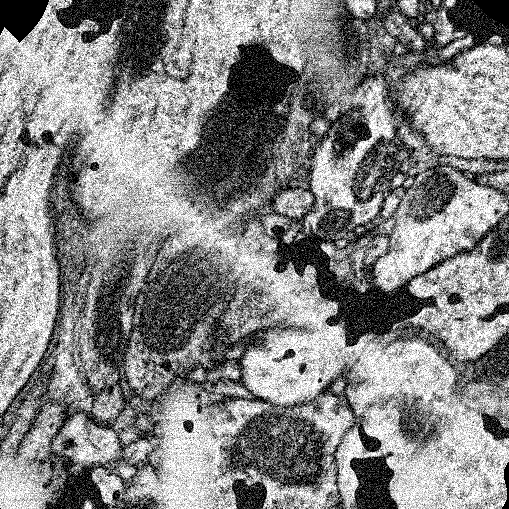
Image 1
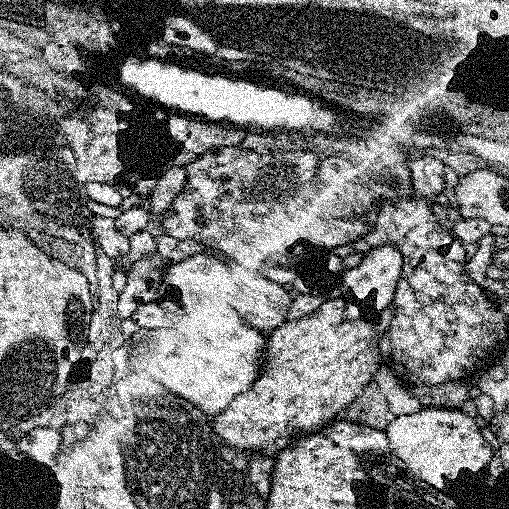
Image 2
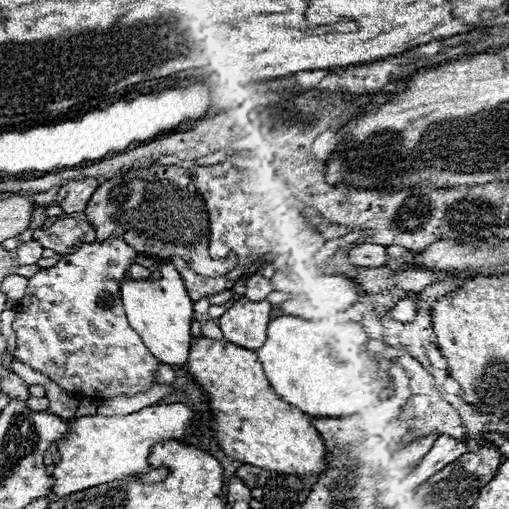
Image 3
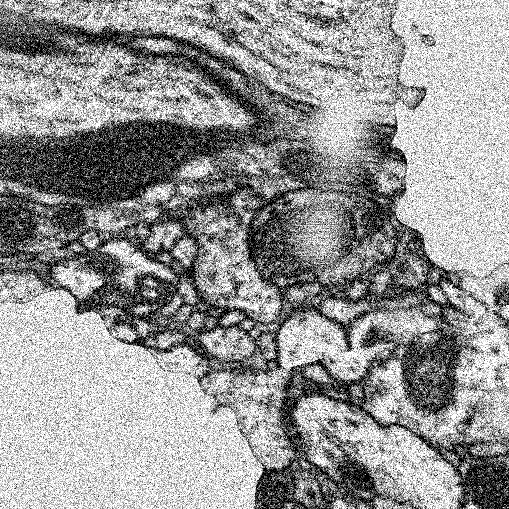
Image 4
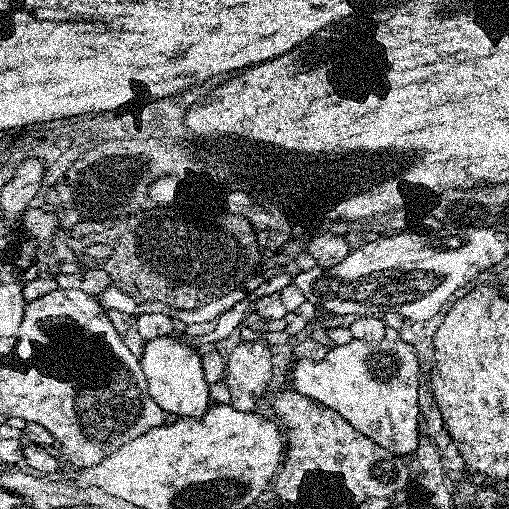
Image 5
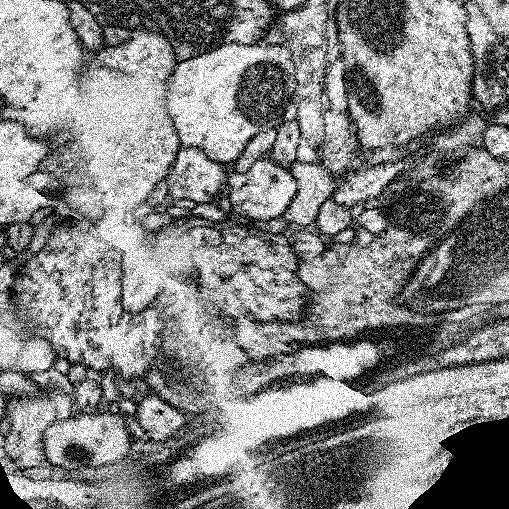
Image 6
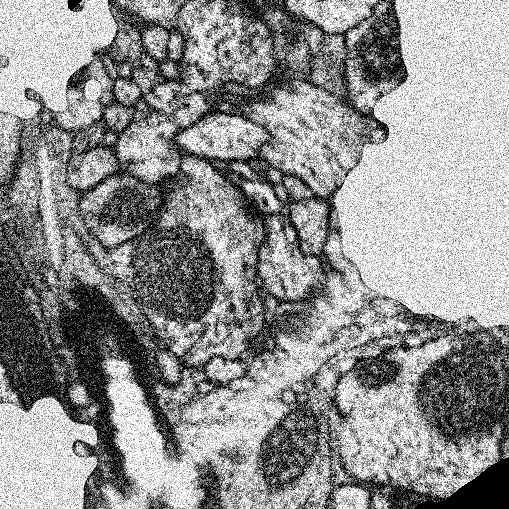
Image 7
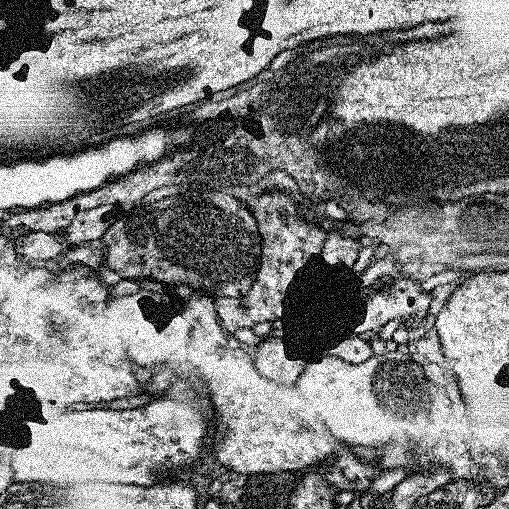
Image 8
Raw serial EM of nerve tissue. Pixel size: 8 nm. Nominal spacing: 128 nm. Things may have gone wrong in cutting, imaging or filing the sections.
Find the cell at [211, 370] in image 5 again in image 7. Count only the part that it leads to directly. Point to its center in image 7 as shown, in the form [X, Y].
[295, 187]

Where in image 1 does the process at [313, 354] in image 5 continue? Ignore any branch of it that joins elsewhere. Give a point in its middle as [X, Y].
[378, 248]

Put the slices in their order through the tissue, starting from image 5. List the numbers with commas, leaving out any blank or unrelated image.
5, 1, 4, 8, 3, 6, 2, 7

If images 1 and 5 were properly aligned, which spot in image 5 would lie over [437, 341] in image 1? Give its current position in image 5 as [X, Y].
[273, 455]

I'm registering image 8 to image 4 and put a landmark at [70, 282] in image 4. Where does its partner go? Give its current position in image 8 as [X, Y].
[438, 295]

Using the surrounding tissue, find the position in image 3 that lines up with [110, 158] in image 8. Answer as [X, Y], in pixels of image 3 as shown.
[87, 134]

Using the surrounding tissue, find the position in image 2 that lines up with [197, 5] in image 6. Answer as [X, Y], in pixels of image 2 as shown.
[161, 453]

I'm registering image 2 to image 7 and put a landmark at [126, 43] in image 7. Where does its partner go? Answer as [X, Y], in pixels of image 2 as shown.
[505, 248]

